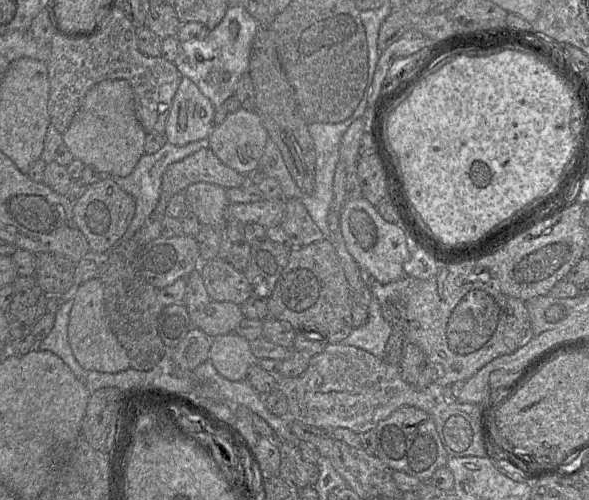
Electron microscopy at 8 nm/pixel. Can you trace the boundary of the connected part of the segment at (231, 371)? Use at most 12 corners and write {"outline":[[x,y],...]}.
{"outline":[[235,332],[212,338],[209,360],[230,381],[257,363]]}

